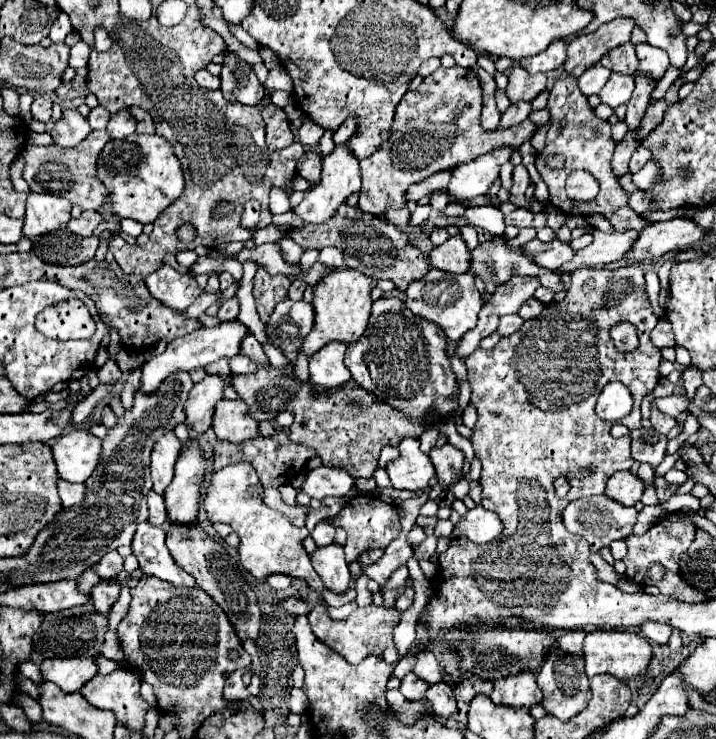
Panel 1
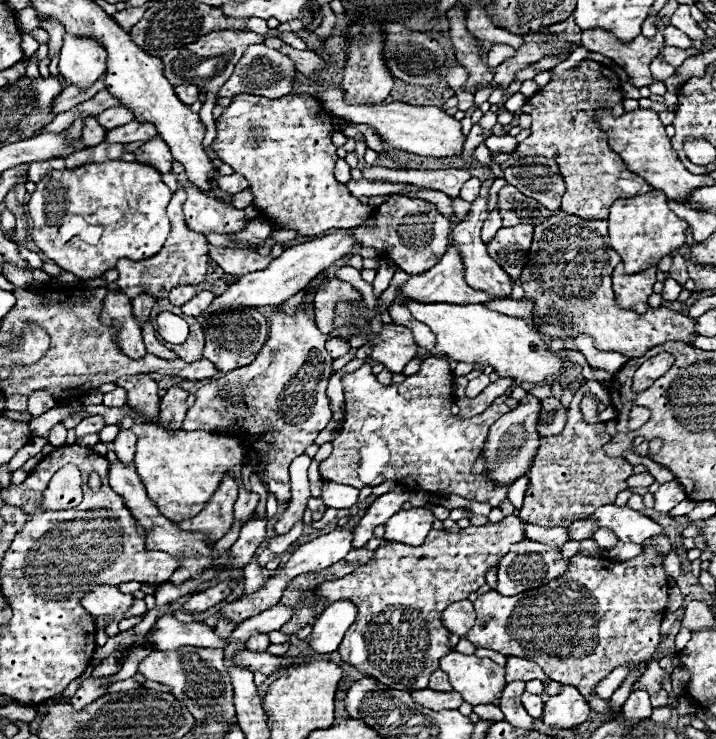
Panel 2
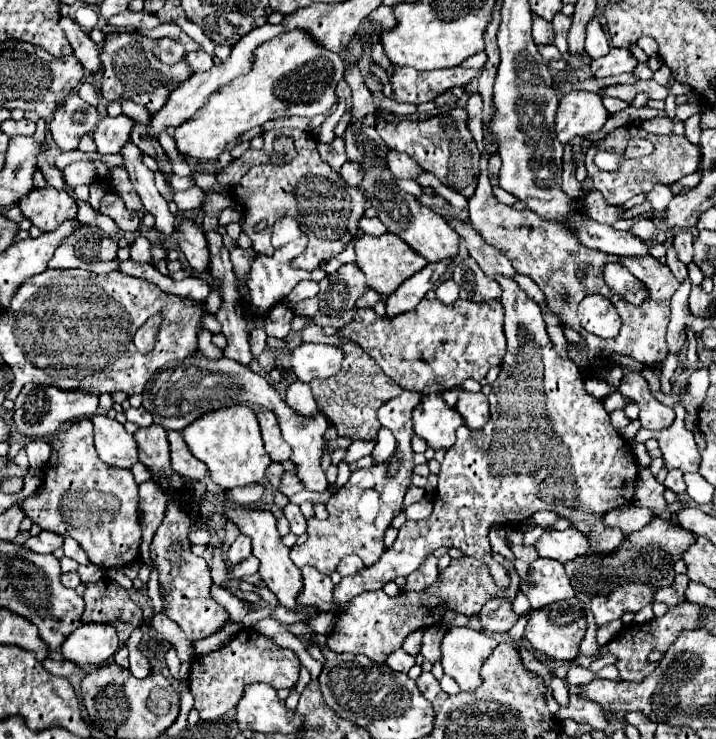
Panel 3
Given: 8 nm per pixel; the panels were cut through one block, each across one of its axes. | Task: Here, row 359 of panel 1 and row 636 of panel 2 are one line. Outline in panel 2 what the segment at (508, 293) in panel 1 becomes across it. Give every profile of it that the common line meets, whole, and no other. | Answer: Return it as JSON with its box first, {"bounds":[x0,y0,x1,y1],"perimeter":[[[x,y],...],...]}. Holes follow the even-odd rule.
{"bounds":[442,600,476,638],"perimeter":[[[460,600],[456,604],[450,604],[442,612],[442,622],[452,634],[458,634],[460,638],[464,638],[476,622],[476,612],[474,612],[472,602],[470,600]]]}

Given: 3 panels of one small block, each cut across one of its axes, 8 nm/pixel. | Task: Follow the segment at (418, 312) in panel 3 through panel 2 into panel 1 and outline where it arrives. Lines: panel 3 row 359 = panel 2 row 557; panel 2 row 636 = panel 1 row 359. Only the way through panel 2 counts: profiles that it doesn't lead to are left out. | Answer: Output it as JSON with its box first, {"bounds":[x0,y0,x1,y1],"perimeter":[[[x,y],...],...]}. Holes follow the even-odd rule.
{"bounds":[344,298,458,426],"perimeter":[[[380,298],[372,304],[372,314],[368,328],[360,336],[358,342],[348,346],[344,364],[352,374],[352,380],[362,386],[366,392],[372,392],[380,402],[390,404],[398,412],[402,412],[412,424],[422,422],[436,426],[438,422],[444,422],[454,410],[458,410],[458,398],[456,398],[456,376],[452,372],[450,360],[446,356],[446,338],[444,332],[432,322],[424,322],[424,318],[416,318],[402,300],[398,298]],[[406,358],[408,366],[398,366],[398,360]]]}

